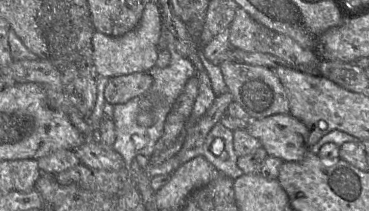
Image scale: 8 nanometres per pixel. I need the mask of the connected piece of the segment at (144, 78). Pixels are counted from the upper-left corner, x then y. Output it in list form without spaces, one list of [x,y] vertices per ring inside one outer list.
[[[133,73],[109,78],[105,87],[105,101],[108,106],[124,104],[148,93],[153,85],[149,73]]]

